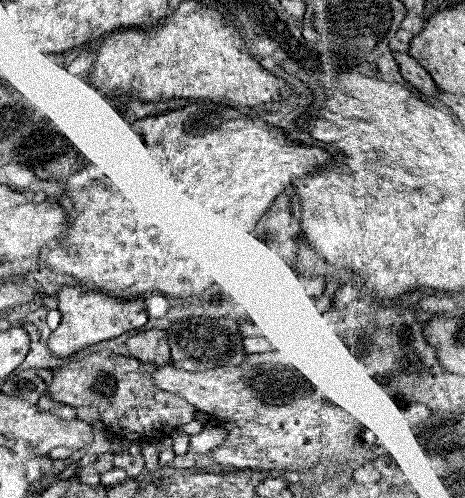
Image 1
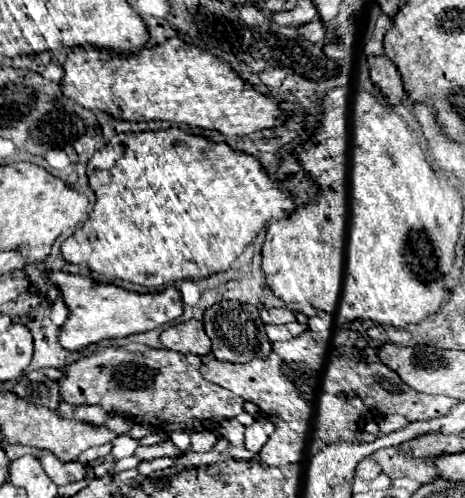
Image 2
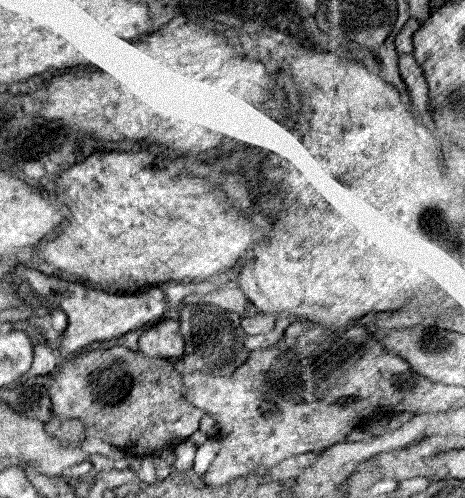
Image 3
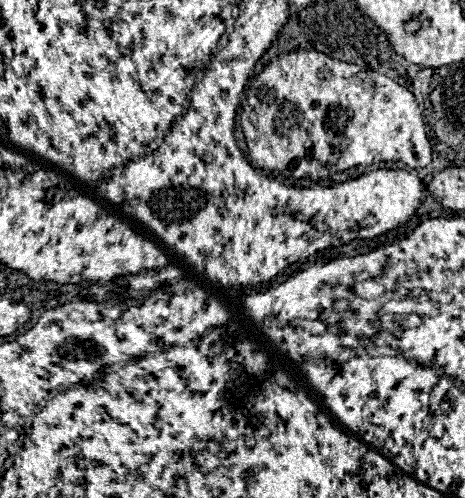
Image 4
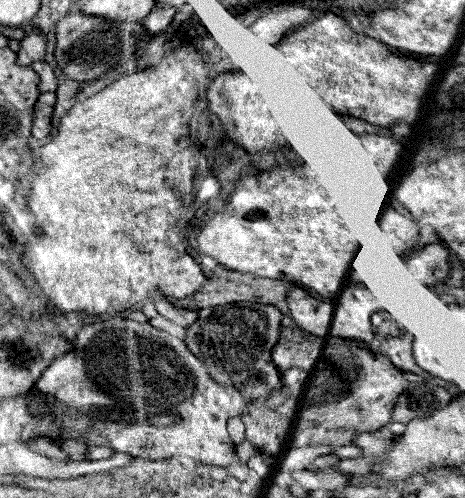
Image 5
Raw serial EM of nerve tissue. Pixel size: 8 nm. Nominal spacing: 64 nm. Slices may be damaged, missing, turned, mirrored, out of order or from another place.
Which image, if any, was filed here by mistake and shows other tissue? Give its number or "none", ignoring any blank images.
4

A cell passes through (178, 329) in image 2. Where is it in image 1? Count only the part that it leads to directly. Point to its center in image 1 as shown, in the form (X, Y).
(150, 347)

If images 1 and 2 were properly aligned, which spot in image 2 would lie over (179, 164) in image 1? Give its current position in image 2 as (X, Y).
(157, 177)

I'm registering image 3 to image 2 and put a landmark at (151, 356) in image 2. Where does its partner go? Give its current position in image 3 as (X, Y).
(131, 361)

